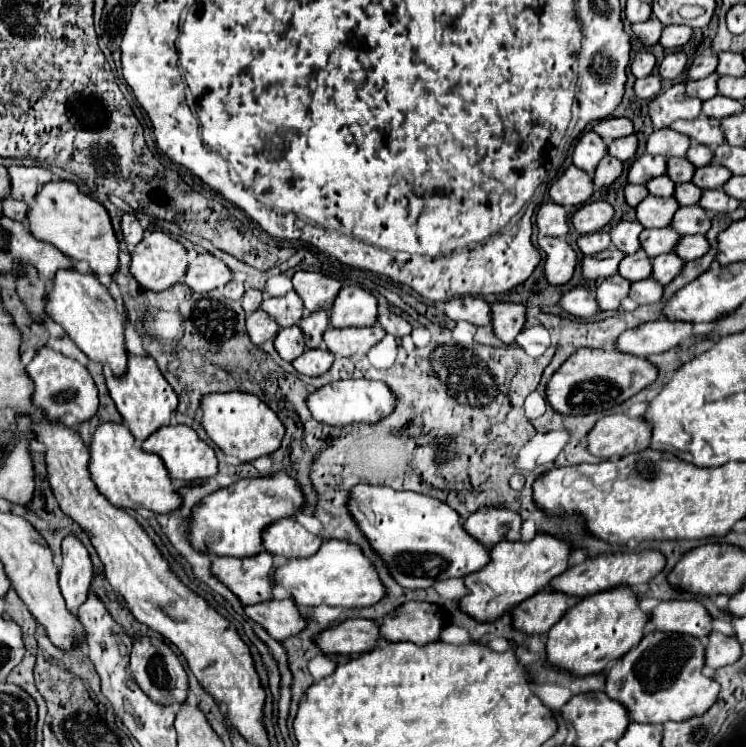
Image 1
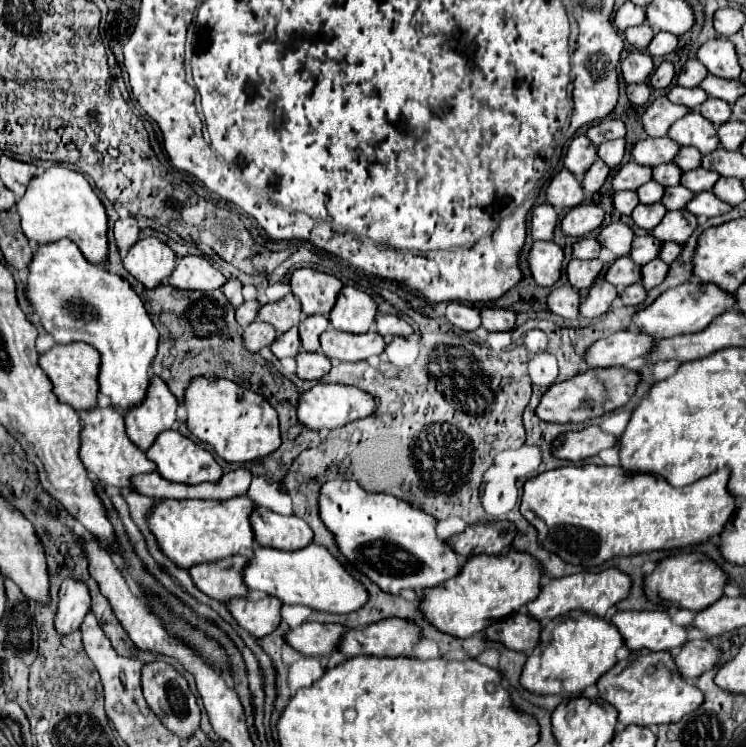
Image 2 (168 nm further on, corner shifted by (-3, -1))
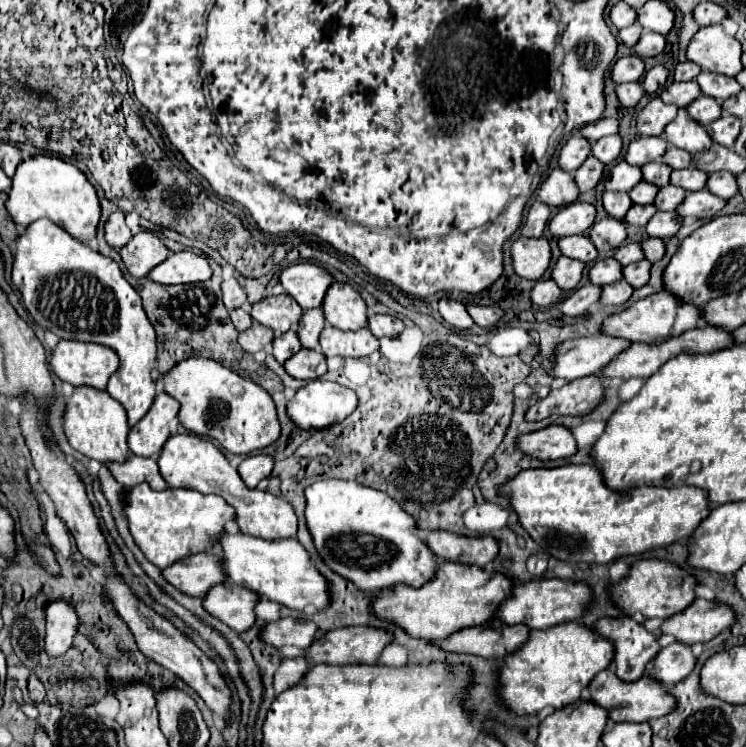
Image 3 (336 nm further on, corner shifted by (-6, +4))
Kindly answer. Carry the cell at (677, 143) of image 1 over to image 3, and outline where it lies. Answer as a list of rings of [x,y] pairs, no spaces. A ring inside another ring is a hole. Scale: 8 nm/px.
[[[650,136],[650,138],[638,138],[634,140],[624,154],[624,160],[632,166],[644,166],[648,162],[656,162],[664,156],[664,150],[668,148],[668,142],[664,142],[662,136]]]

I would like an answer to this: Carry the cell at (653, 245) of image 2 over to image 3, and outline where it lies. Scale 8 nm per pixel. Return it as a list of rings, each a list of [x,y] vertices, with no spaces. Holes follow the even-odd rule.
[[[624,244],[624,246],[620,246],[616,252],[614,252],[614,258],[616,258],[616,262],[620,262],[622,266],[628,266],[628,264],[632,264],[632,262],[640,262],[644,256],[642,256],[644,252],[640,250],[640,244]]]

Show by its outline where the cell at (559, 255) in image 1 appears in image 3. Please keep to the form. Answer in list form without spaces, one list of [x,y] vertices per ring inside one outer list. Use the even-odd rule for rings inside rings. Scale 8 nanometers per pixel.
[[[520,236],[514,240],[512,248],[512,266],[520,278],[540,280],[550,264],[550,244],[542,238],[526,238]]]

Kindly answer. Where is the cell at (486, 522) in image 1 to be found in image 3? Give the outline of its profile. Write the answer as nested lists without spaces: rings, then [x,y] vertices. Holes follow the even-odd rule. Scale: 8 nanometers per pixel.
[[[436,530],[436,532],[430,532],[424,542],[436,554],[438,560],[474,564],[478,568],[488,566],[498,554],[498,546],[492,536],[466,538],[452,532]]]

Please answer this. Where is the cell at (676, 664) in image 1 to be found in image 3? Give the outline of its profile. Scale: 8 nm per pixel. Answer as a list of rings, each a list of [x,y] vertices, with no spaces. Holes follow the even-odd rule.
[[[606,668],[606,670],[602,670],[600,674],[594,676],[588,690],[590,690],[590,700],[594,704],[602,706],[608,712],[608,718],[616,716],[616,720],[612,720],[612,722],[644,722],[644,720],[660,718],[660,716],[664,716],[672,710],[672,704],[676,706],[676,700],[666,690],[662,690],[662,684],[654,682],[646,674],[640,680],[626,684],[626,682],[620,682],[620,678],[616,678],[612,668]],[[624,716],[638,716],[638,720],[636,718],[626,720]]]

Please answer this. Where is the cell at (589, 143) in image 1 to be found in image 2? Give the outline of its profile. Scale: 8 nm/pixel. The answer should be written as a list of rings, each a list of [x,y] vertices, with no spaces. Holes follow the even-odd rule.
[[[583,133],[575,135],[565,155],[565,167],[577,177],[583,177],[585,171],[595,163],[595,159],[597,159],[597,147],[591,143],[591,139]]]

